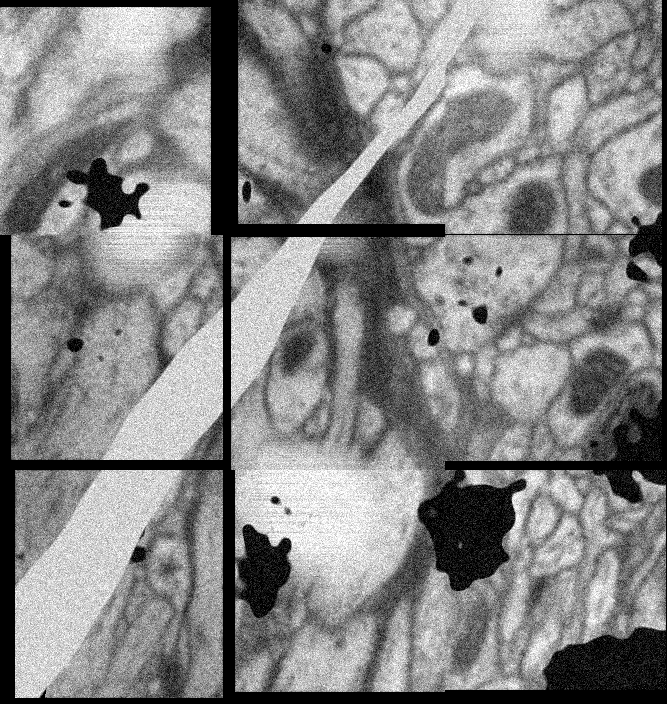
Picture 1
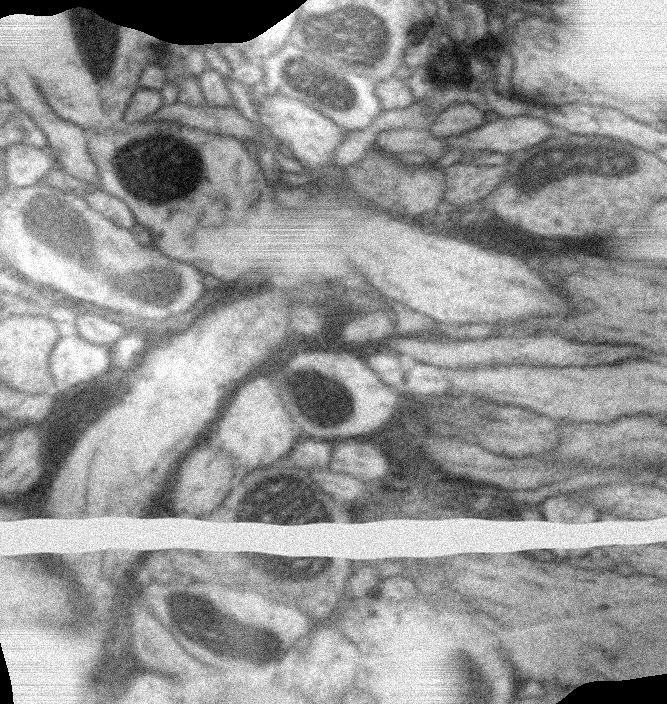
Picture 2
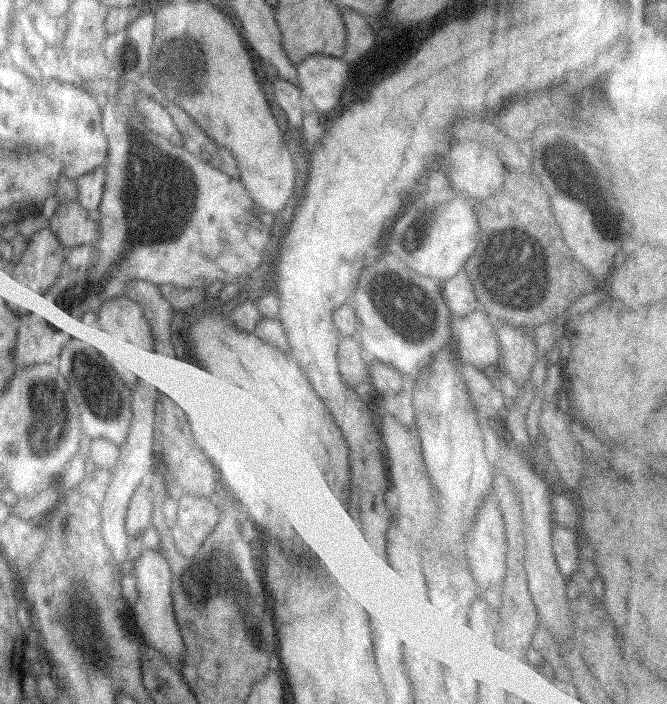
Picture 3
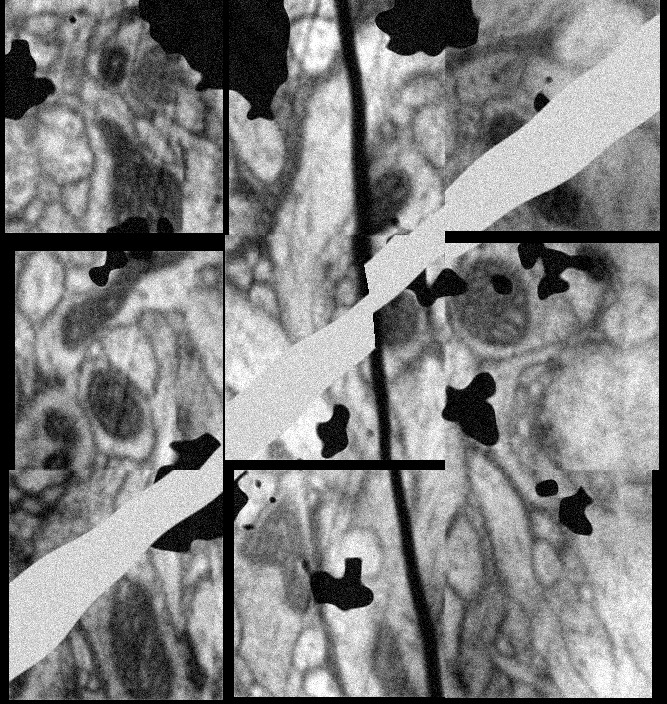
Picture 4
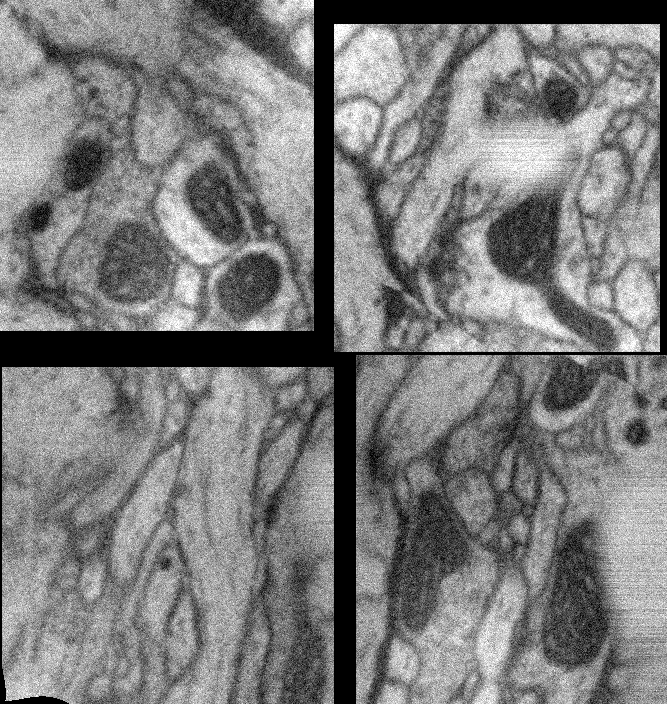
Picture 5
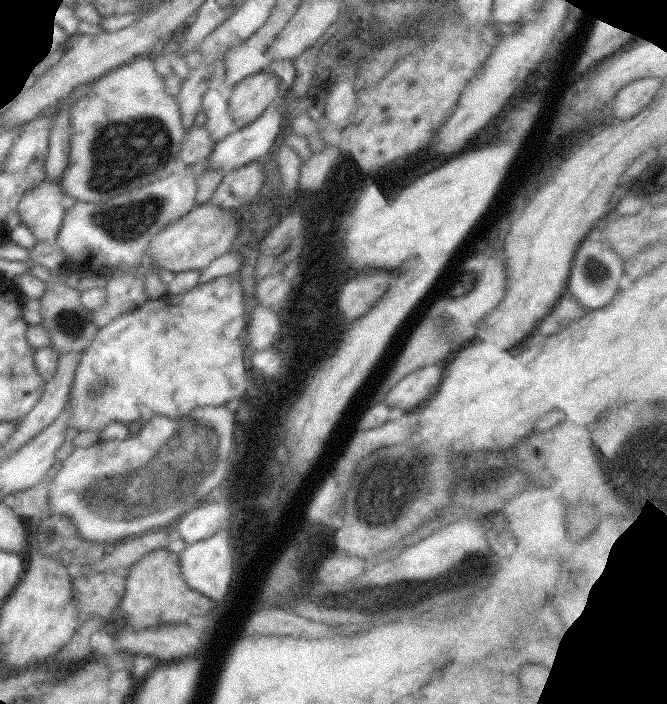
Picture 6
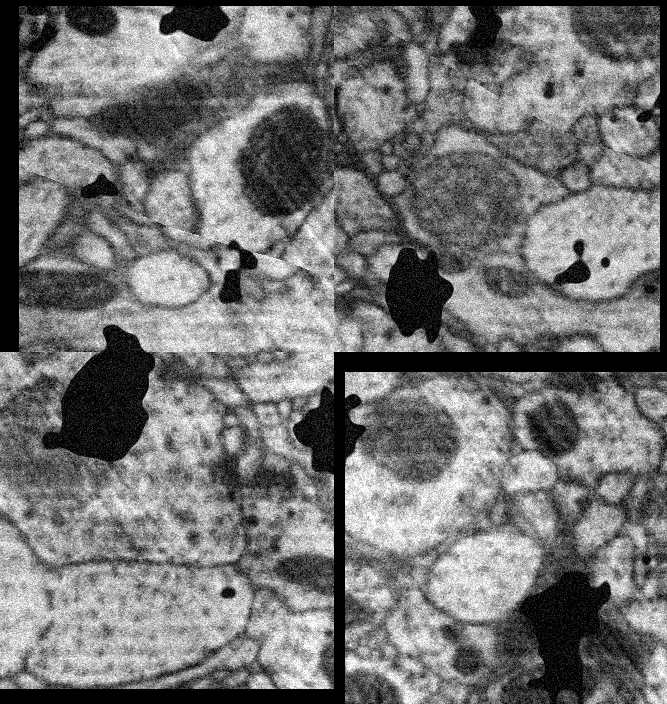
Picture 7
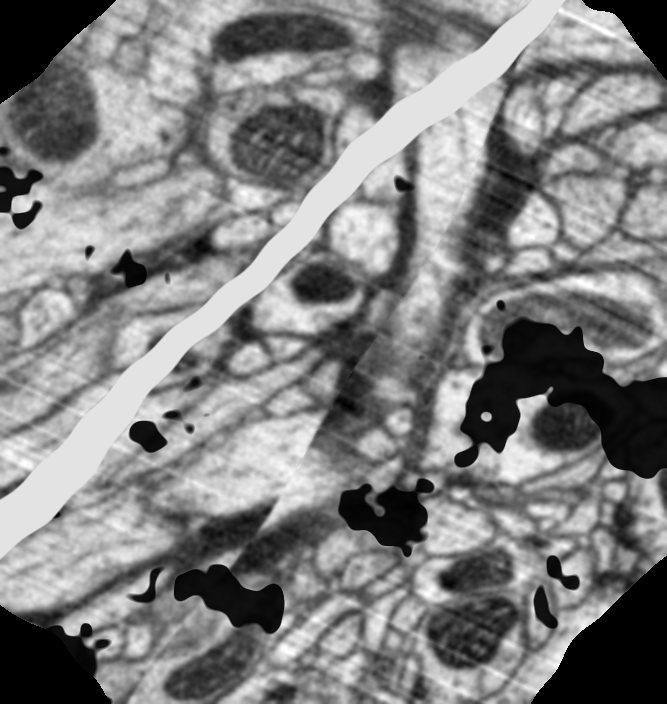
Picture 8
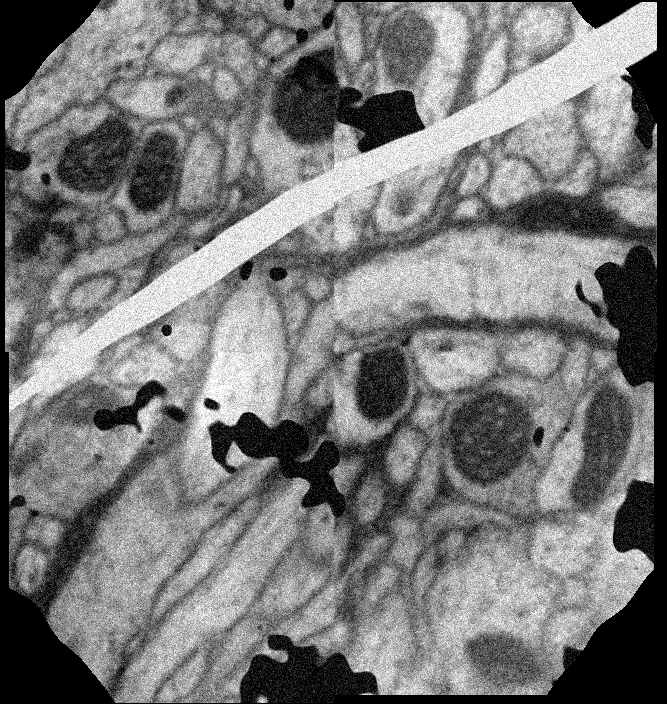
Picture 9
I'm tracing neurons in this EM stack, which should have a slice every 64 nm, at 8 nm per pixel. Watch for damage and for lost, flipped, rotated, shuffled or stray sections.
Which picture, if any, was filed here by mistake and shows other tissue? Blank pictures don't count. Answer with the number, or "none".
7

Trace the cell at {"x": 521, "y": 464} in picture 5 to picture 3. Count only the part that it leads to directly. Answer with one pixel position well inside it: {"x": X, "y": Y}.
{"x": 140, "y": 511}

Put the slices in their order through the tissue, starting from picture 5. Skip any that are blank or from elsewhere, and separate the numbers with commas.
5, 4, 3, 9, 2, 8, 1, 6

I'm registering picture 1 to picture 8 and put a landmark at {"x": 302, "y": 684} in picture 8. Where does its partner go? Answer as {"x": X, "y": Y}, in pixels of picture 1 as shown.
{"x": 541, "y": 568}

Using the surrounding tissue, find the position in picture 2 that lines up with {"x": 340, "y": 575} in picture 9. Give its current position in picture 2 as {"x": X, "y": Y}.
{"x": 490, "y": 485}

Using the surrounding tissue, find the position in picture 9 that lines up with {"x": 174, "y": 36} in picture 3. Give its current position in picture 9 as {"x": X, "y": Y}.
{"x": 424, "y": 14}

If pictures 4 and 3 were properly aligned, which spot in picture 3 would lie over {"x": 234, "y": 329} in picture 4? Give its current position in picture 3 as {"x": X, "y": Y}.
{"x": 244, "y": 361}

